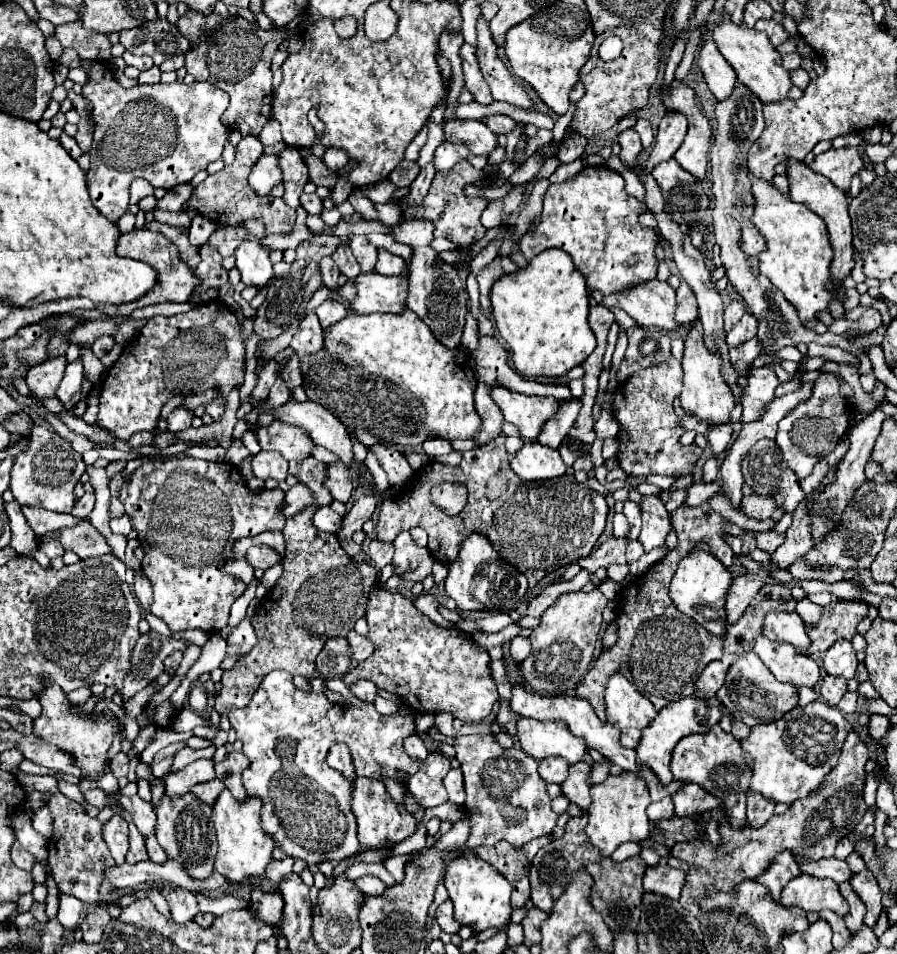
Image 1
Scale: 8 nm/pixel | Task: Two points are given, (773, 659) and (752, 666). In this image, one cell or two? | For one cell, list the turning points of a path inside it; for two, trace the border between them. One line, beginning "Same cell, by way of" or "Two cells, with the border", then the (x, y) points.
Two cells, with the border (753, 650), (767, 667), (767, 670), (774, 674), (774, 677), (777, 677), (782, 683), (788, 682), (797, 688)

